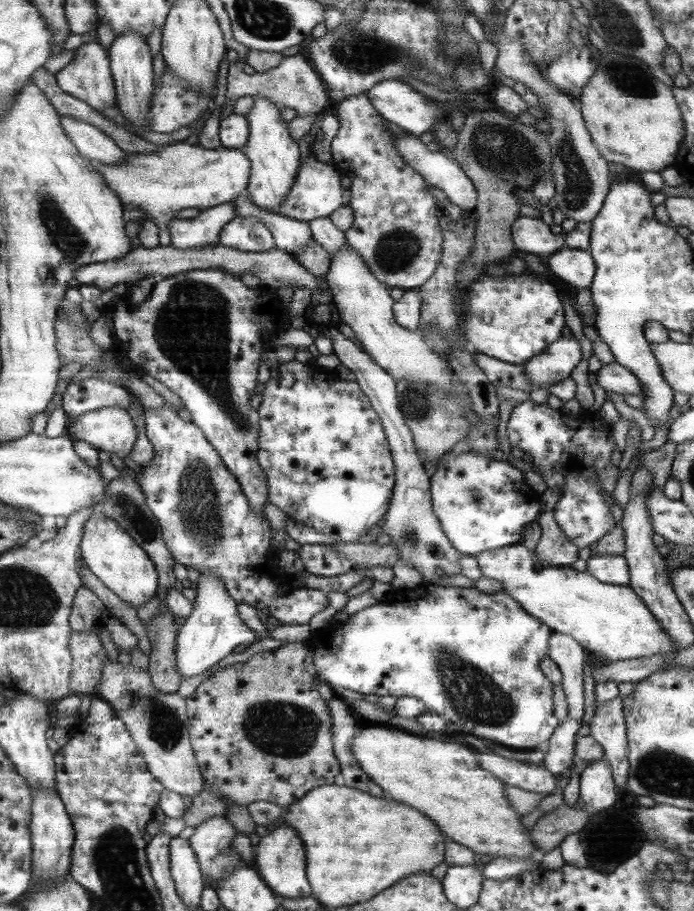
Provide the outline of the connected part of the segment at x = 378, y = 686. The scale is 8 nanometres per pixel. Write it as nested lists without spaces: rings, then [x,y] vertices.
[[[420,583],[417,587],[405,591],[395,590],[388,595],[388,599],[367,606],[364,610],[348,616],[346,623],[341,627],[331,623],[324,629],[316,629],[311,632],[308,647],[313,656],[315,675],[319,675],[332,689],[338,686],[341,689],[348,688],[354,692],[363,694],[376,694],[376,696],[413,696],[419,698],[424,704],[427,712],[443,716],[447,721],[456,724],[464,724],[464,732],[486,738],[490,742],[502,744],[506,748],[517,750],[536,750],[538,744],[546,742],[557,730],[558,718],[552,712],[552,681],[542,672],[541,663],[548,656],[548,638],[550,638],[550,627],[538,617],[527,613],[521,607],[520,602],[504,591],[488,594],[478,592],[474,587],[443,586],[435,583]]]

